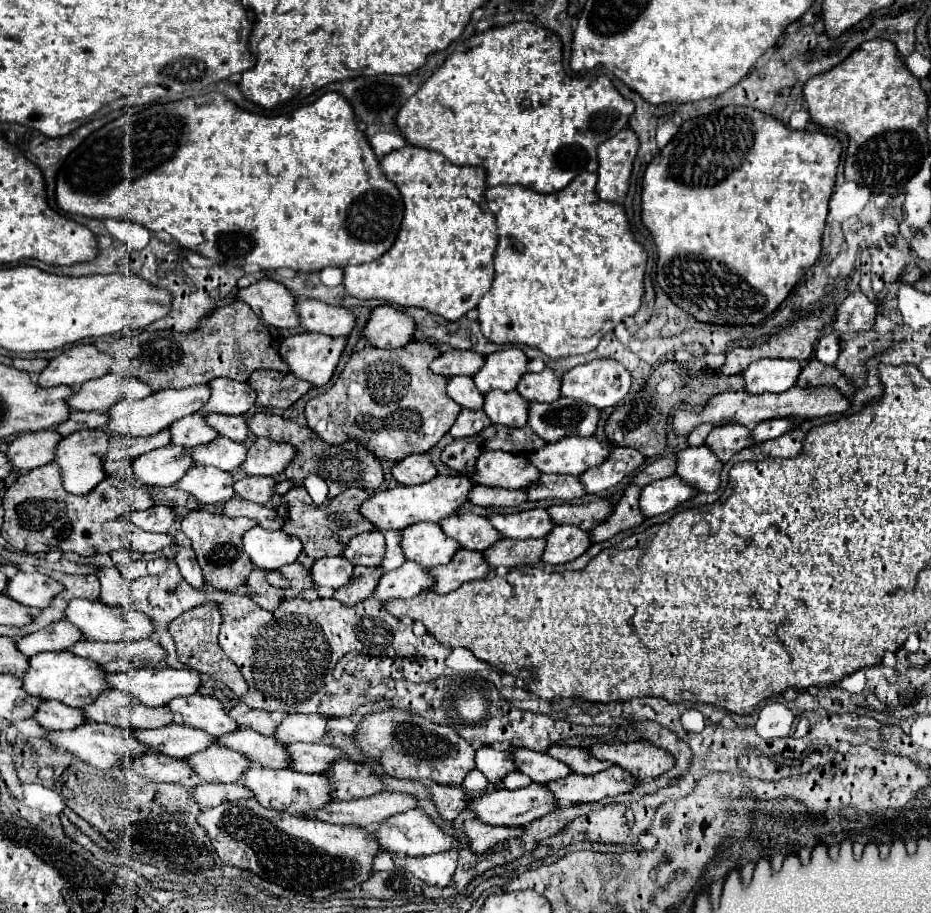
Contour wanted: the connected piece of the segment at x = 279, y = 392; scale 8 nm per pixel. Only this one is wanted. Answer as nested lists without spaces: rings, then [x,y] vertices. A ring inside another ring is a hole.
[[[265,369],[255,371],[247,383],[257,395],[255,405],[259,409],[287,409],[313,387],[307,381],[295,379],[291,373],[289,375],[281,371],[271,373]]]

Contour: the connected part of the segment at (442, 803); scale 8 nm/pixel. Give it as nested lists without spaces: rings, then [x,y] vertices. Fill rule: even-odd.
[[[429,783],[425,787],[429,791],[429,799],[435,803],[439,815],[445,821],[453,821],[465,809],[465,803],[469,799],[465,791],[449,785],[439,785],[439,783]]]

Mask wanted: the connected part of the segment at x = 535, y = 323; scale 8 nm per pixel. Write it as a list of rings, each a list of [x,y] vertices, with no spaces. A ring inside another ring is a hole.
[[[585,171],[585,173],[577,175],[565,189],[561,189],[557,193],[549,193],[549,195],[535,193],[535,191],[531,191],[527,187],[517,187],[517,185],[489,187],[485,191],[489,209],[491,209],[491,213],[497,219],[497,233],[499,233],[499,241],[497,241],[497,249],[495,249],[495,257],[493,257],[493,263],[495,263],[495,279],[493,279],[493,285],[491,285],[489,293],[477,305],[481,333],[489,341],[493,341],[493,343],[521,343],[521,345],[529,345],[529,347],[535,347],[535,349],[543,351],[551,359],[561,359],[561,357],[569,357],[569,355],[579,355],[579,353],[593,351],[599,345],[599,341],[603,339],[603,335],[611,333],[625,317],[631,317],[631,315],[637,313],[637,309],[641,305],[641,297],[643,297],[643,275],[645,275],[647,253],[633,239],[633,233],[629,229],[629,221],[625,217],[623,205],[601,201],[595,195],[595,183],[597,183],[597,173],[587,173]]]

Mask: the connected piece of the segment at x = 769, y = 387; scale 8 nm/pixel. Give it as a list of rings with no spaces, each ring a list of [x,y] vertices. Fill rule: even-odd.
[[[761,359],[751,363],[743,371],[745,391],[751,395],[761,393],[783,393],[793,387],[797,375],[801,371],[799,361],[791,359]]]

